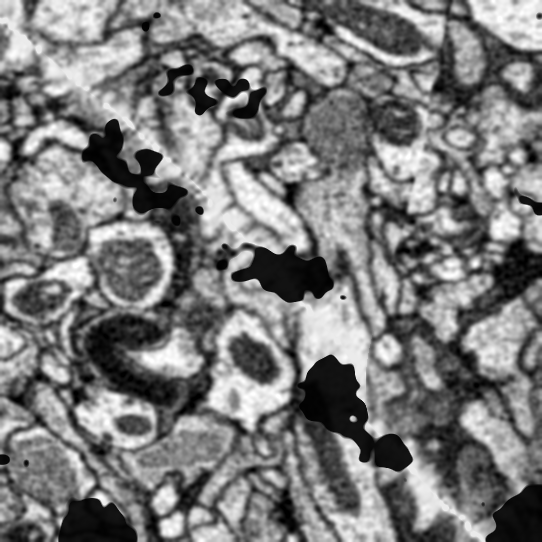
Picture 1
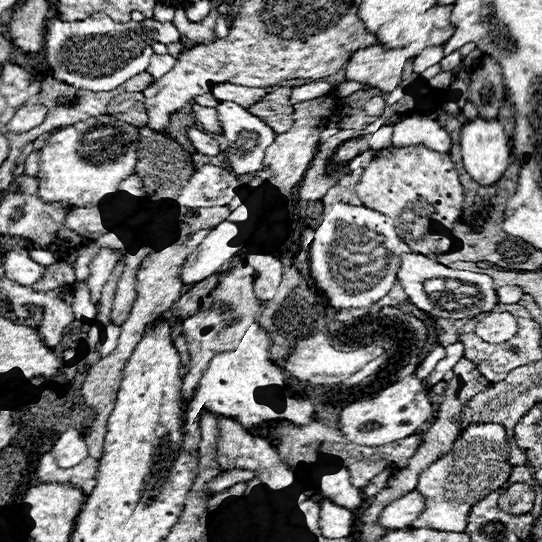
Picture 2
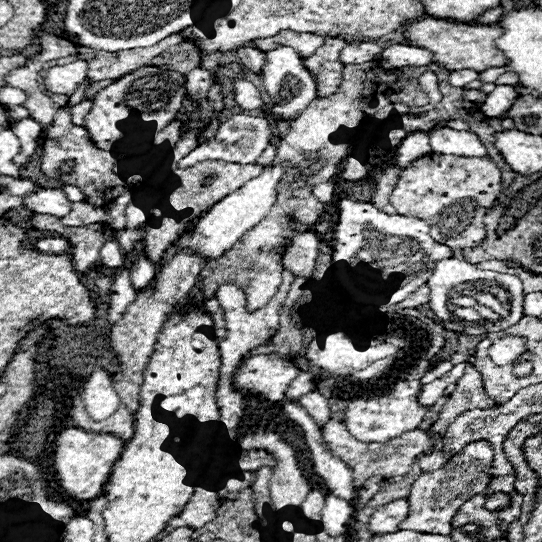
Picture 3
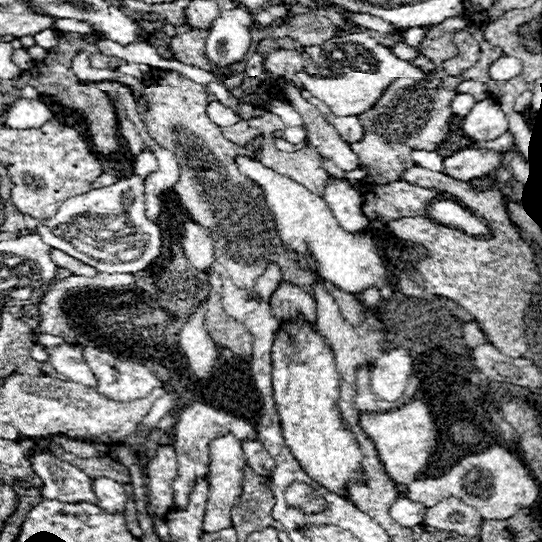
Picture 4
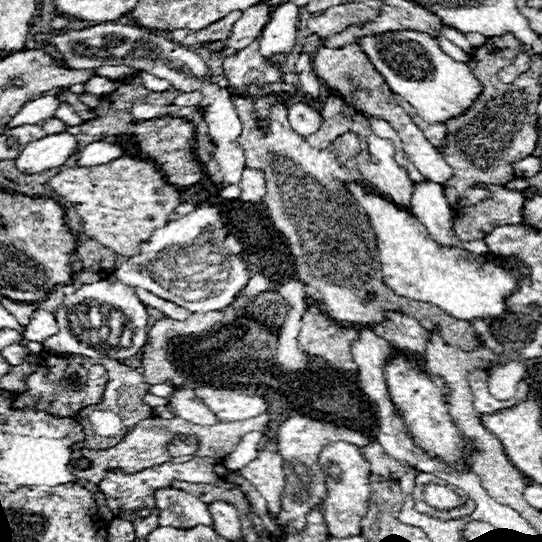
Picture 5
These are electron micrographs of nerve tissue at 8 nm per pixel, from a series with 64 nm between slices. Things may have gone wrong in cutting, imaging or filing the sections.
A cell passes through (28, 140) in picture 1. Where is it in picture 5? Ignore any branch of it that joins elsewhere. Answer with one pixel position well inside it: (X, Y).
(96, 153)

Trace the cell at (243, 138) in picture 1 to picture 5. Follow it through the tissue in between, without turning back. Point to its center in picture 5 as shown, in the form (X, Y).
(279, 36)

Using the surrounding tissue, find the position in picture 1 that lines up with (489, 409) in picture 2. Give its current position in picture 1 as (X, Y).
(25, 423)

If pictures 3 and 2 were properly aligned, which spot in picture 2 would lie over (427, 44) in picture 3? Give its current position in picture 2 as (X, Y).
(376, 73)

